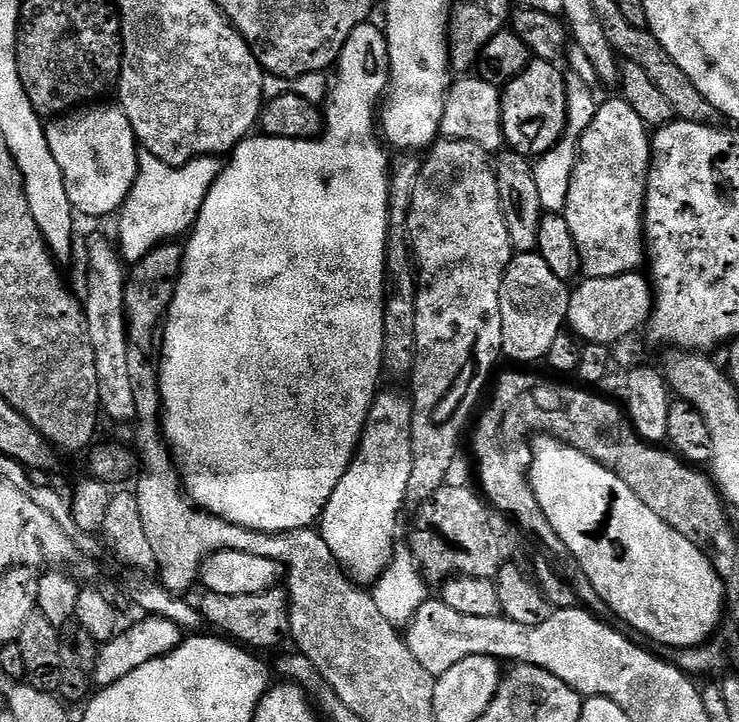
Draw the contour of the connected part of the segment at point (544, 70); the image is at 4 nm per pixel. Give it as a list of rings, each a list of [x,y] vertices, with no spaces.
[[[533,59],[511,82],[503,85],[502,124],[504,142],[511,151],[529,158],[546,155],[564,135],[564,126],[568,123],[568,103],[564,72],[545,60]]]

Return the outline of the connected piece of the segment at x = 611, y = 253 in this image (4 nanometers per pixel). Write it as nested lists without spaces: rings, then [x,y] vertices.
[[[623,98],[608,100],[599,105],[594,114],[594,122],[582,134],[580,139],[580,150],[576,153],[576,165],[570,178],[570,194],[566,194],[566,206],[563,215],[566,222],[570,222],[570,234],[574,234],[576,243],[576,253],[580,256],[580,266],[583,275],[587,279],[610,278],[611,276],[621,276],[627,272],[637,271],[646,260],[646,237],[644,235],[644,195],[648,189],[648,172],[652,169],[652,136],[650,128],[644,124],[642,118],[638,116],[637,111],[633,109]]]

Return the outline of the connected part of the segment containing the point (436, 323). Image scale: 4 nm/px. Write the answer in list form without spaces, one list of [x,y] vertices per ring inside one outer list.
[[[440,138],[427,149],[414,186],[414,202],[410,202],[408,239],[418,269],[418,287],[414,318],[416,357],[410,373],[414,462],[406,500],[409,505],[419,506],[444,487],[449,479],[448,471],[456,460],[464,427],[468,419],[469,424],[473,419],[472,411],[488,384],[488,375],[504,351],[500,287],[514,253],[502,218],[502,206],[498,202],[496,170],[482,146],[474,146],[474,142],[465,140]]]

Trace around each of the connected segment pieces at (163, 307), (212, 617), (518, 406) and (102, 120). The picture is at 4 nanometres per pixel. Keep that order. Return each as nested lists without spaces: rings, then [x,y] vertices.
[[[180,242],[161,244],[146,258],[131,265],[124,281],[124,322],[128,326],[128,342],[133,349],[148,350],[144,348],[151,346],[155,336],[157,339],[180,281],[184,250],[185,245]]]
[[[277,586],[262,594],[214,594],[204,592],[198,600],[200,617],[209,629],[249,650],[276,648],[289,635],[288,593]]]
[[[508,372],[496,384],[496,393],[484,412],[480,421],[477,419],[476,437],[472,440],[472,448],[476,451],[476,460],[480,463],[480,484],[487,503],[497,513],[509,512],[512,520],[520,525],[524,518],[540,518],[542,506],[532,493],[528,484],[528,466],[530,463],[530,437],[532,431],[526,428],[526,422],[534,422],[538,418],[534,384],[541,377],[524,372]]]
[[[96,102],[55,117],[45,127],[54,162],[62,170],[66,194],[73,209],[84,216],[108,216],[119,213],[124,199],[136,181],[140,152],[130,118],[115,103]]]

